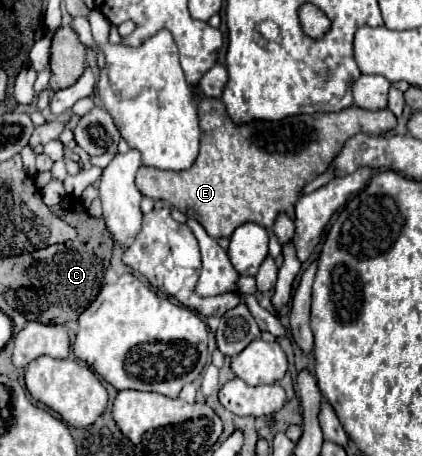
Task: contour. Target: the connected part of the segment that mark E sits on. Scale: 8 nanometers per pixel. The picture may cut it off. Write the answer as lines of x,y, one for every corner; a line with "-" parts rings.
202,98
198,116
202,138
194,166
182,172
140,166
136,186
144,196
164,200
186,216
196,218
212,238
230,238
246,222
272,228
280,212
294,220
294,204
302,188
332,166
348,138
360,132
386,134
396,128
396,116
388,108
372,112
358,106
336,114
302,114
280,122
236,126
228,118
222,100

